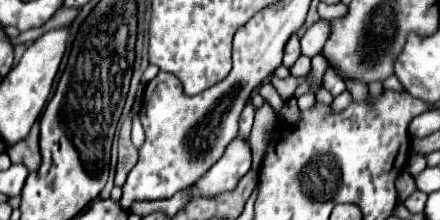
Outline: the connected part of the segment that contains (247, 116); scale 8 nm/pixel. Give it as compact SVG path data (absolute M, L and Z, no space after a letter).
M252 102L244 108L244 112L242 112L242 116L240 116L240 132L238 134L242 134L242 136L250 136L250 128L252 128L252 122L254 122L254 114L256 114L256 110L258 110L258 106L254 106Z

